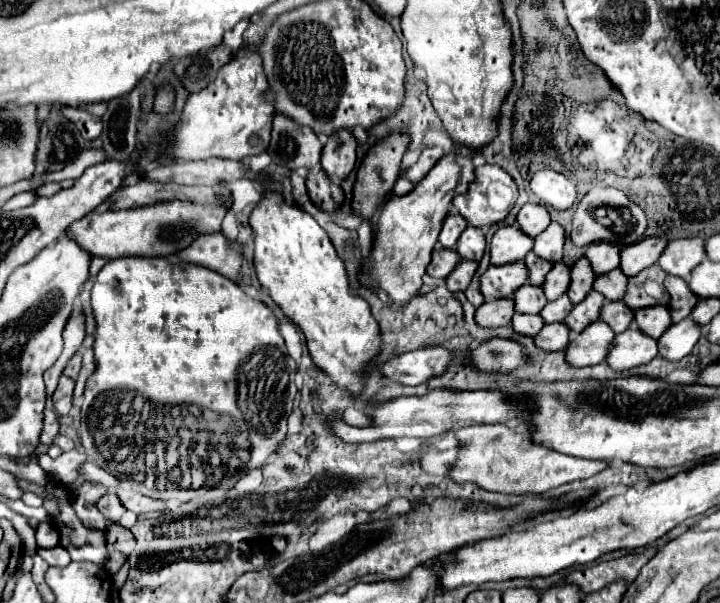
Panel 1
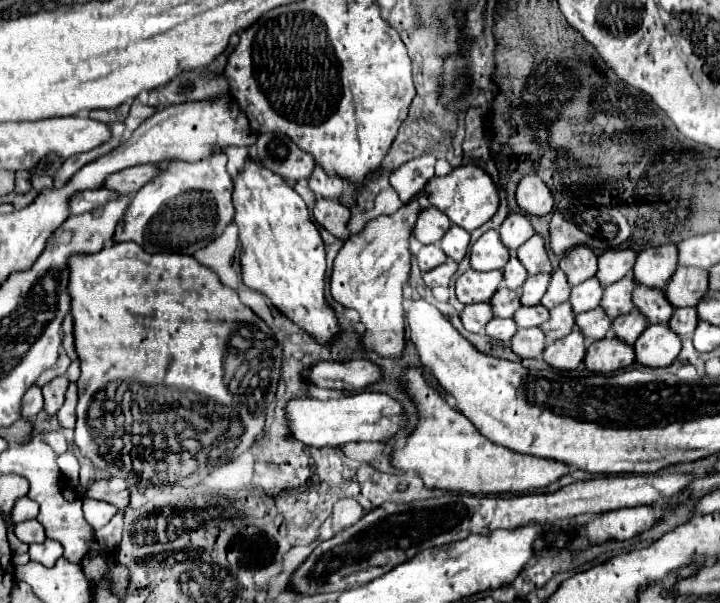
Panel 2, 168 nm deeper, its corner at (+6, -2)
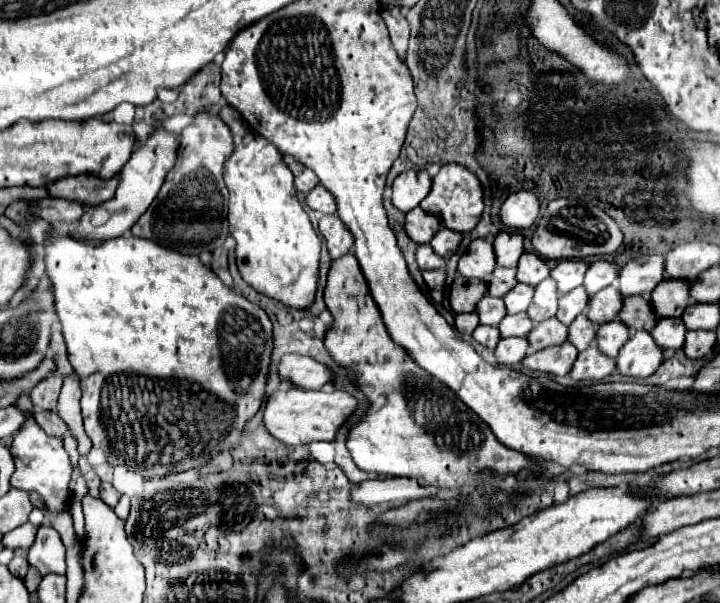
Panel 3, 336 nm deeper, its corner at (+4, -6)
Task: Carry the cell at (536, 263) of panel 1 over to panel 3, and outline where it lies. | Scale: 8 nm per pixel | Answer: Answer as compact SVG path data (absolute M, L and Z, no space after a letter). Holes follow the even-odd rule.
M496 266L496 270L492 272L490 280L486 282L486 294L488 296L496 296L496 294L502 296L514 284L516 284L516 270L514 268L500 268L500 266Z

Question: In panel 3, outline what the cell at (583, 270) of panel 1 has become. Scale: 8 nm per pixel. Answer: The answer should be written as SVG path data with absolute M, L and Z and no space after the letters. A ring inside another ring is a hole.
M546 278L544 282L540 282L534 290L534 298L532 304L528 306L526 314L532 322L542 322L548 320L556 314L558 310L558 296L556 296L556 286L552 284L552 278Z

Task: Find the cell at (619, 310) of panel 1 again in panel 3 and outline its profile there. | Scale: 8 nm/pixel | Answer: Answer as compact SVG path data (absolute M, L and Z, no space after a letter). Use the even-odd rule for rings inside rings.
M580 314L570 326L568 326L568 342L574 344L578 350L588 348L594 342L594 334L596 334L596 324L592 324L592 320L588 320L588 316Z

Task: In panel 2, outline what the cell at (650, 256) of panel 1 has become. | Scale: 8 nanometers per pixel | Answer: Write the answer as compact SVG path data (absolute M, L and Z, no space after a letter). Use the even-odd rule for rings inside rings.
M618 248L618 250L604 252L598 260L598 280L604 286L614 284L616 280L632 272L636 258L638 258L638 252L632 248Z

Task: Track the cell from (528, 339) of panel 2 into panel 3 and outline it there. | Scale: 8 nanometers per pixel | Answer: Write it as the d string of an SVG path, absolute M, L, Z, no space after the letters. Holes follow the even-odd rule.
M502 338L494 350L496 364L500 366L512 366L518 364L528 352L526 338Z

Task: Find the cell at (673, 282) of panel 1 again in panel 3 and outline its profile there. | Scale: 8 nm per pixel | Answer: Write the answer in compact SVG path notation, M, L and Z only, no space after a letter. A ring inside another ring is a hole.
M626 296L624 306L618 318L632 330L650 332L656 324L656 314L652 312L652 304L648 304L646 296Z

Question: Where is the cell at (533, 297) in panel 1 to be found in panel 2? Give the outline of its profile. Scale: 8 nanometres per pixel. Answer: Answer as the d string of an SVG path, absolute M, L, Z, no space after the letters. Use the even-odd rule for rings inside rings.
M500 286L498 292L492 298L492 306L494 306L494 316L496 318L512 318L516 314L516 310L522 308L520 294L516 290Z

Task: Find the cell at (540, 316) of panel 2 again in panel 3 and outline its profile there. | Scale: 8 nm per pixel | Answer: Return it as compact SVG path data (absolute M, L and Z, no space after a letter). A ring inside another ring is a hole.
M516 314L516 316L506 316L500 324L498 324L500 336L508 338L508 336L528 336L528 332L532 330L532 322L528 320L526 314Z

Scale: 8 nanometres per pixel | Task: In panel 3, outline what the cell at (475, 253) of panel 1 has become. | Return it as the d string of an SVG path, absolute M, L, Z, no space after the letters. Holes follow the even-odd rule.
M440 228L434 238L430 240L430 246L434 248L434 252L442 258L450 258L458 246L460 246L460 240L462 240L462 234L460 232L452 232L452 230L446 230L446 228Z

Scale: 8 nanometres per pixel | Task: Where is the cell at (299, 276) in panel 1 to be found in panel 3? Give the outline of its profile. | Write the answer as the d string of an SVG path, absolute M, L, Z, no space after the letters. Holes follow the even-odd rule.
M246 134L224 162L224 182L230 190L228 222L230 222L230 234L236 240L236 264L242 278L264 296L276 298L286 306L298 310L308 308L314 302L314 294L318 286L318 260L320 260L322 242L314 232L312 222L296 196L294 176L286 166L282 154L264 136Z

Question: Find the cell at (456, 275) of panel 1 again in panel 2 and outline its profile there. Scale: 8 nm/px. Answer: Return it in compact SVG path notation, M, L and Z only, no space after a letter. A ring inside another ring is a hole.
M454 260L440 264L438 268L430 270L424 274L424 282L428 288L436 288L436 286L448 286L450 278L454 276L454 272L458 270L458 264Z

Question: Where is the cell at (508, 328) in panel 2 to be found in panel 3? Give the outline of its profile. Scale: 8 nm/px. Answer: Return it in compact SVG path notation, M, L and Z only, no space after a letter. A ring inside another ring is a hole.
M478 326L474 332L472 332L474 340L486 348L496 348L496 344L500 342L500 334L498 334L498 328L488 328L488 326Z

